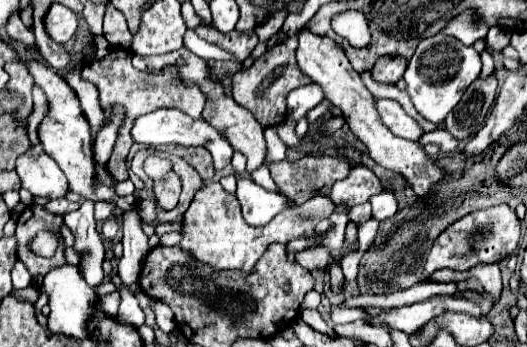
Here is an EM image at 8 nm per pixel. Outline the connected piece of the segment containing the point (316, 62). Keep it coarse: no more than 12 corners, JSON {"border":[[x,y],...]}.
{"border":[[297,32],[297,64],[379,166],[417,196],[443,178],[419,144],[379,120],[331,38]]}

